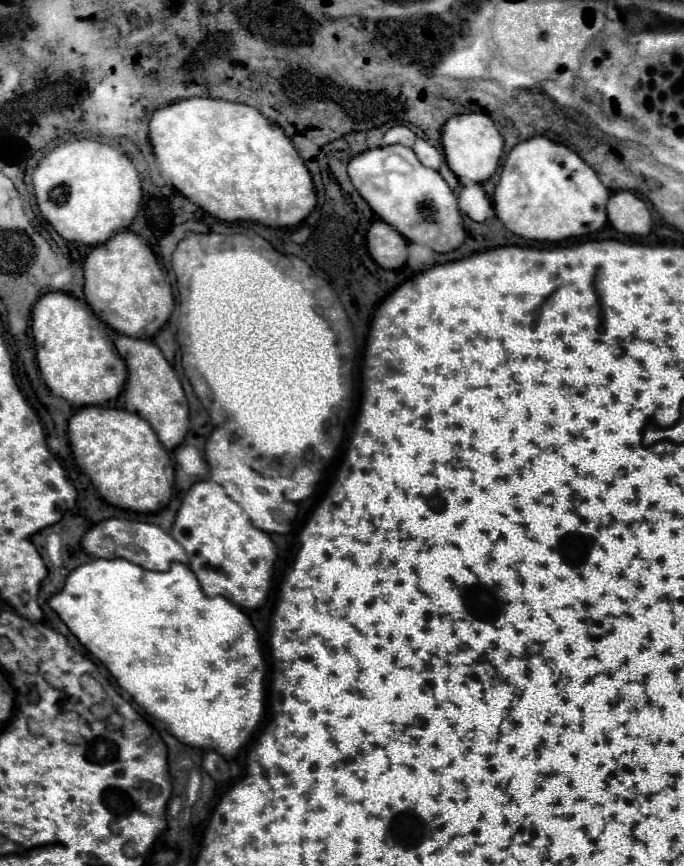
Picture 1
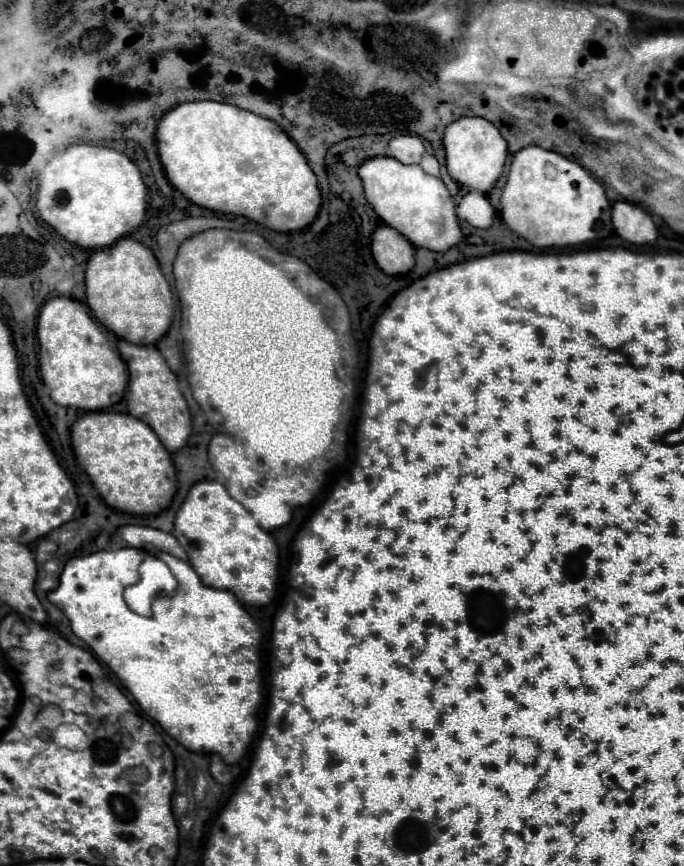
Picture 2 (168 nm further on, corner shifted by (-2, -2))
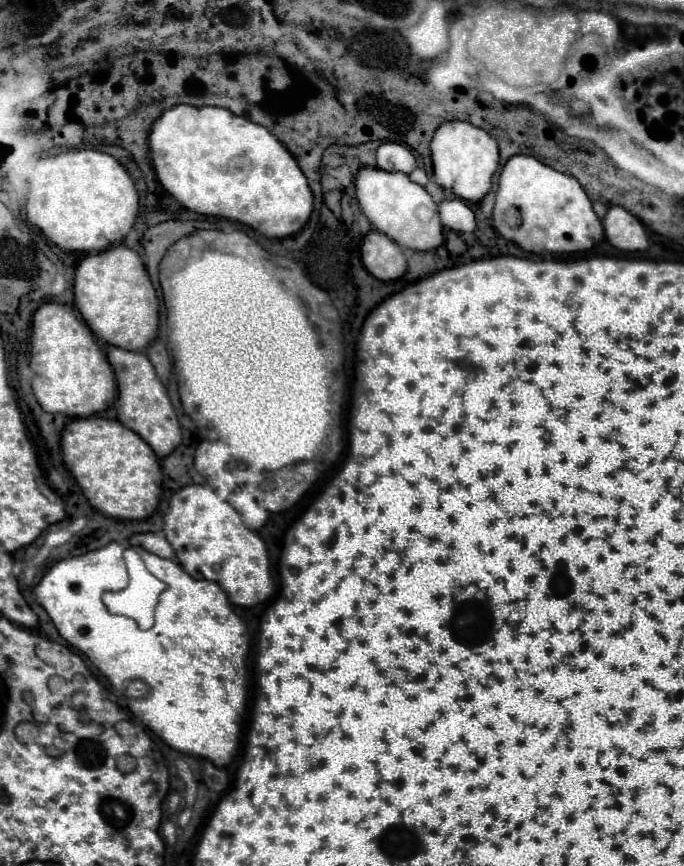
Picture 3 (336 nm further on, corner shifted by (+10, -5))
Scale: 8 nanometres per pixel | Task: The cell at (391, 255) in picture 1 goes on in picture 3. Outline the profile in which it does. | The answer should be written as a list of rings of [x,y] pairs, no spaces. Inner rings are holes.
[[[378,230],[366,234],[362,242],[362,262],[366,270],[382,282],[402,278],[408,268],[402,248],[396,246],[396,242],[392,242],[386,234],[380,234]]]

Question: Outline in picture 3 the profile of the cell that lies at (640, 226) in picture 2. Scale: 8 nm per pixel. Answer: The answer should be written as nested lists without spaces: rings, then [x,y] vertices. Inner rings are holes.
[[[612,206],[608,210],[604,230],[608,242],[622,252],[644,252],[648,248],[648,236],[642,222],[622,206]]]

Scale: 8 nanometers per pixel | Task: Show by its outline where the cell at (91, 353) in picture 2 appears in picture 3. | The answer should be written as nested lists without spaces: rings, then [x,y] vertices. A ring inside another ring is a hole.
[[[46,302],[32,320],[32,390],[40,406],[50,414],[84,418],[106,410],[116,398],[116,380],[106,354],[100,350],[92,330],[74,316],[70,306]]]

